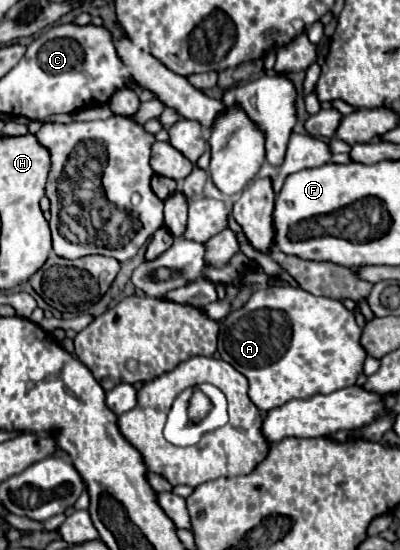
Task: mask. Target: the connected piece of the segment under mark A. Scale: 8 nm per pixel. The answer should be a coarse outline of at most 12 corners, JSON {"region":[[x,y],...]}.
{"region":[[289,284],[219,322],[263,412],[355,384],[355,314]]}

